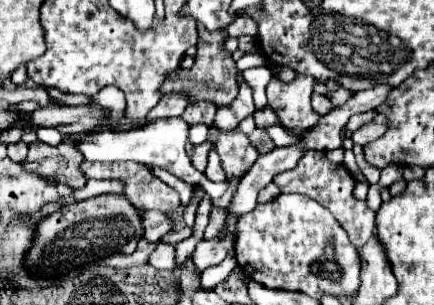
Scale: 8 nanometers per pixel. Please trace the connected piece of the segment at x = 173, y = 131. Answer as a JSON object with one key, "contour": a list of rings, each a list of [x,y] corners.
{"contour":[[[170,117],[170,119],[152,121],[144,125],[142,129],[132,129],[132,131],[122,131],[122,133],[112,133],[112,131],[90,133],[82,137],[78,147],[82,149],[88,161],[136,161],[142,165],[154,165],[154,167],[162,167],[174,173],[178,179],[194,187],[202,181],[204,175],[192,167],[190,159],[184,153],[184,145],[188,141],[188,129],[190,125],[182,117]]]}

